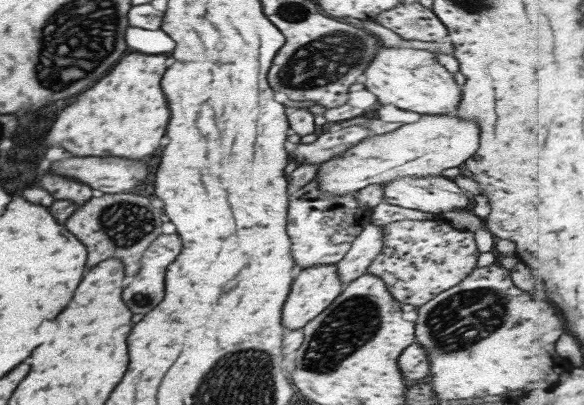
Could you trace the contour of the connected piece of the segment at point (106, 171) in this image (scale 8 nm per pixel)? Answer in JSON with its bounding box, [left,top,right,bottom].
[48,158,146,194]

